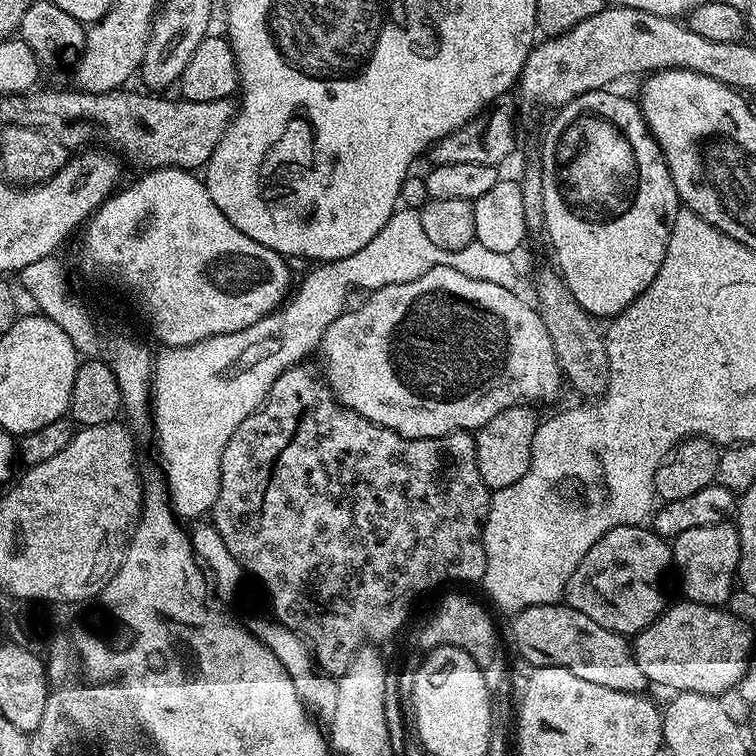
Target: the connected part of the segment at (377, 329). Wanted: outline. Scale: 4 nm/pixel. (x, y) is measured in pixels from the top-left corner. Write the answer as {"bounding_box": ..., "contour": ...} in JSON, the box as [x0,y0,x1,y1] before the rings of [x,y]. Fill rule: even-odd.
{"bounding_box":[318,266,560,440],"contour":[[[434,266],[426,270],[426,274],[410,282],[387,284],[369,291],[368,301],[361,308],[356,308],[353,312],[352,309],[345,310],[334,322],[330,322],[330,326],[324,331],[324,339],[320,341],[318,352],[318,356],[324,359],[323,379],[330,385],[332,395],[339,403],[370,422],[394,430],[407,440],[435,440],[437,436],[450,436],[453,432],[471,433],[486,426],[486,422],[490,422],[494,414],[502,414],[502,410],[507,408],[514,408],[525,402],[532,406],[544,404],[560,392],[560,363],[554,354],[554,342],[550,342],[550,334],[542,322],[539,311],[531,303],[524,304],[523,298],[515,296],[516,294],[513,289],[497,286],[494,282],[478,282],[478,278],[470,278],[450,266]]]}

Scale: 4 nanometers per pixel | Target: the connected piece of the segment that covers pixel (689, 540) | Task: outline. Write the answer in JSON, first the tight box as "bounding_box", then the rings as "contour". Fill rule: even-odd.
{"bounding_box":[670,522,740,606],"contour":[[[725,522],[722,524],[715,524],[714,526],[694,526],[690,530],[682,530],[682,534],[678,534],[671,541],[670,547],[672,549],[672,563],[671,567],[676,568],[676,572],[680,575],[680,588],[684,591],[683,599],[693,604],[710,604],[713,606],[727,605],[727,600],[732,596],[732,580],[734,584],[734,577],[737,575],[740,566],[740,529],[735,523]]]}

